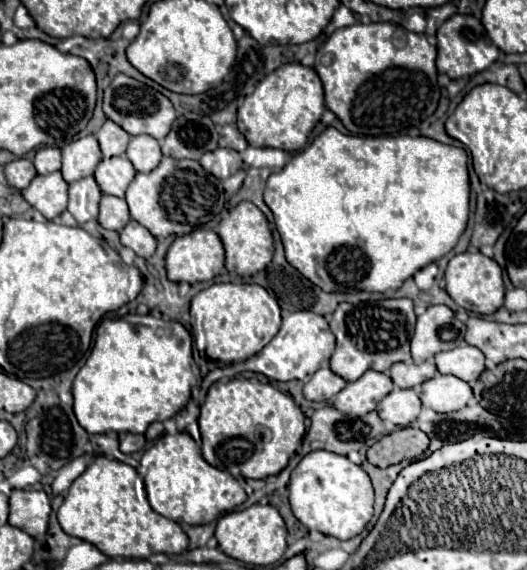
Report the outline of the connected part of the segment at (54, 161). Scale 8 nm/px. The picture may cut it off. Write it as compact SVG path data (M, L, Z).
M42 147L34 155L34 167L40 175L52 173L60 169L60 149L56 147Z

